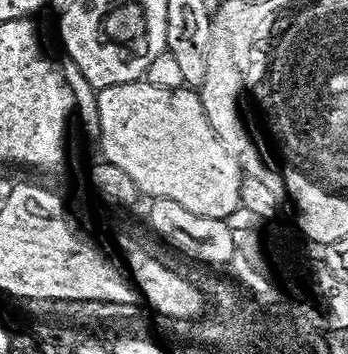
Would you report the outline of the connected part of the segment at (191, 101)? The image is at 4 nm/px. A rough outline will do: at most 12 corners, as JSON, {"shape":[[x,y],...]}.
{"shape":[[99,90],[105,162],[227,219],[242,166],[197,90]]}

